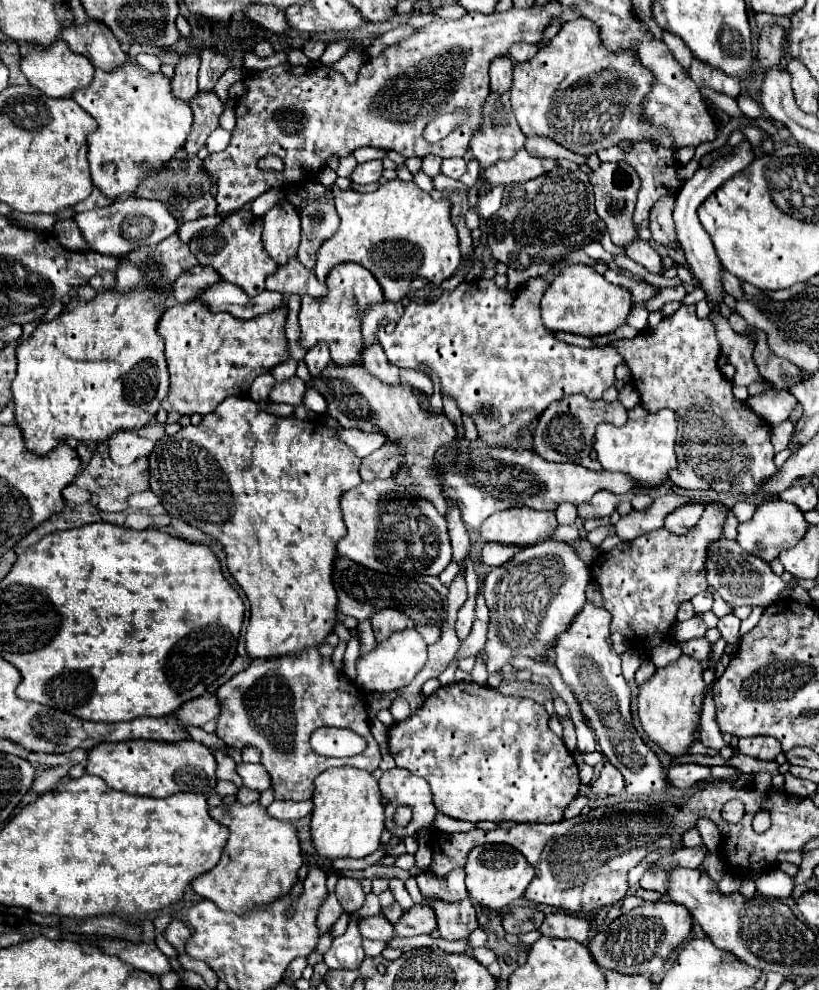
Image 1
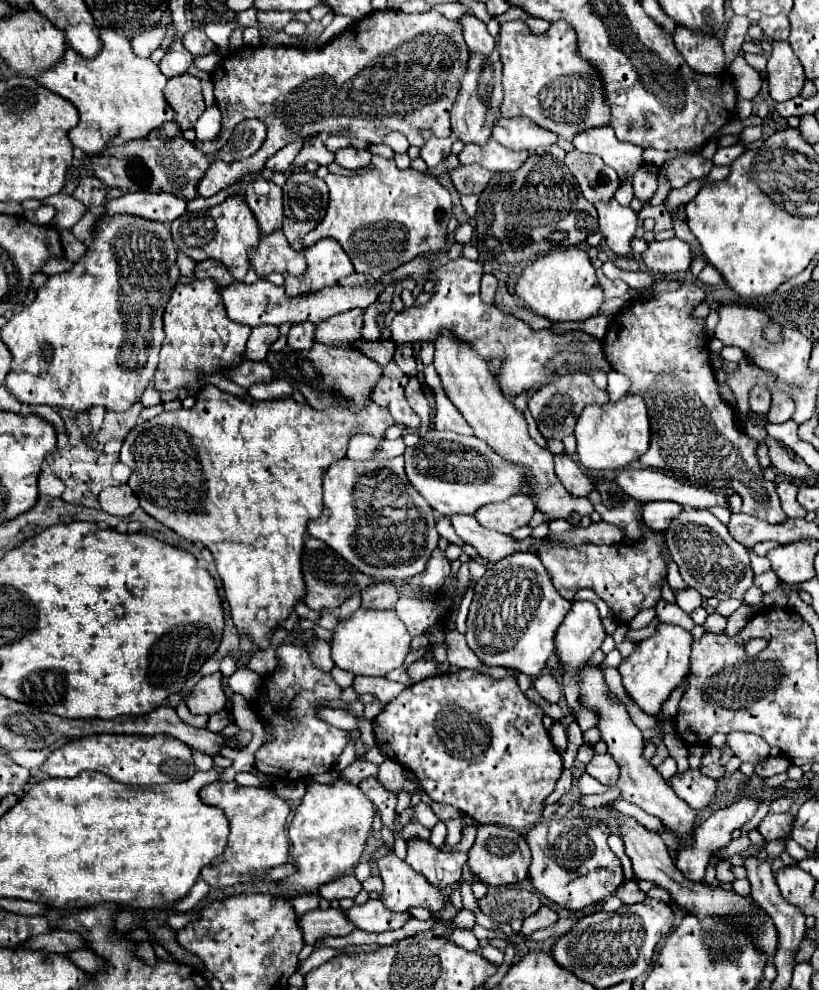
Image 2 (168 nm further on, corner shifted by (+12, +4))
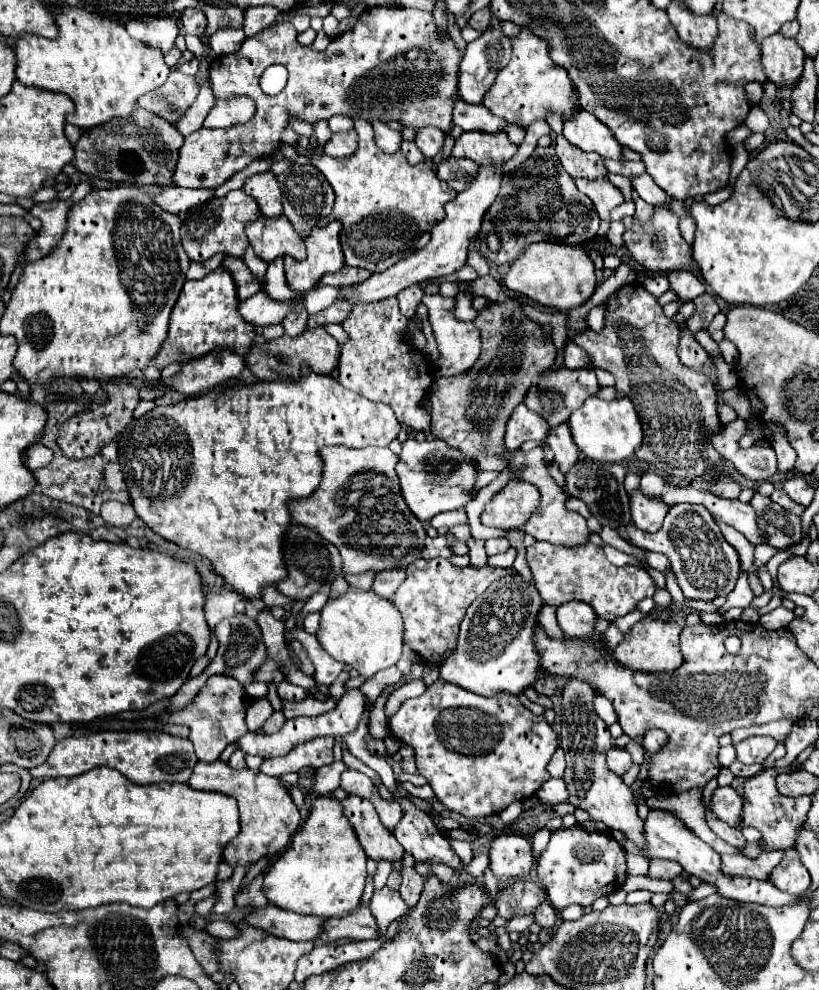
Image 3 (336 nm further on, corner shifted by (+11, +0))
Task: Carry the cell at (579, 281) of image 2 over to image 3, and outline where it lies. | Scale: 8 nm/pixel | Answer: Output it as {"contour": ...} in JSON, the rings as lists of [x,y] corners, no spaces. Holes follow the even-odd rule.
{"contour":[[[531,243],[515,263],[511,263],[503,277],[507,289],[521,293],[541,305],[569,311],[583,305],[595,291],[595,265],[583,247],[571,247],[561,243]]]}

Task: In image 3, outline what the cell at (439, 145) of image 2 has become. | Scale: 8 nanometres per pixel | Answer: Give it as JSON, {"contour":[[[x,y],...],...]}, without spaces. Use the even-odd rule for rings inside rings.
{"contour":[[[421,127],[415,133],[415,143],[427,159],[433,159],[441,151],[443,141],[445,141],[445,133],[437,127]]]}

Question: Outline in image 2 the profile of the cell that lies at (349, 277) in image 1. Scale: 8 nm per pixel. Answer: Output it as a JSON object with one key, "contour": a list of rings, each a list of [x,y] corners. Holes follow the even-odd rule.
{"contour":[[[322,239],[310,249],[304,251],[308,269],[302,277],[286,275],[286,295],[308,295],[324,287],[334,287],[340,283],[340,277],[354,275],[354,265],[350,263],[344,249],[334,239]]]}

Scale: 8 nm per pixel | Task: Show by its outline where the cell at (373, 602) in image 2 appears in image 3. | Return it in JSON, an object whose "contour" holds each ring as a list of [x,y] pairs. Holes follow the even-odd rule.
{"contour":[[[395,569],[395,571],[381,571],[381,573],[377,573],[377,577],[375,577],[373,591],[375,591],[377,595],[385,597],[385,599],[391,599],[391,595],[399,589],[399,585],[403,583],[405,577],[407,577],[407,575],[405,575],[405,569],[403,569],[403,571],[399,571],[399,569]]]}

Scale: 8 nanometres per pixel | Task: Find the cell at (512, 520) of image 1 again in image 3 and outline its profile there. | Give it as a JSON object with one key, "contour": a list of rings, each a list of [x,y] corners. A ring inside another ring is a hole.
{"contour":[[[509,481],[497,495],[485,505],[481,523],[487,527],[513,529],[521,527],[535,507],[539,505],[539,491],[527,481]]]}

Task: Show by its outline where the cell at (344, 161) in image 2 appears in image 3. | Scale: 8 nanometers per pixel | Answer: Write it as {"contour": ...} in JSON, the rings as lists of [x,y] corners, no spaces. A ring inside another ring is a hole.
{"contour":[[[347,131],[347,133],[333,133],[331,139],[327,141],[325,145],[325,151],[333,157],[347,157],[347,155],[353,155],[357,151],[357,145],[355,145],[355,131]]]}

